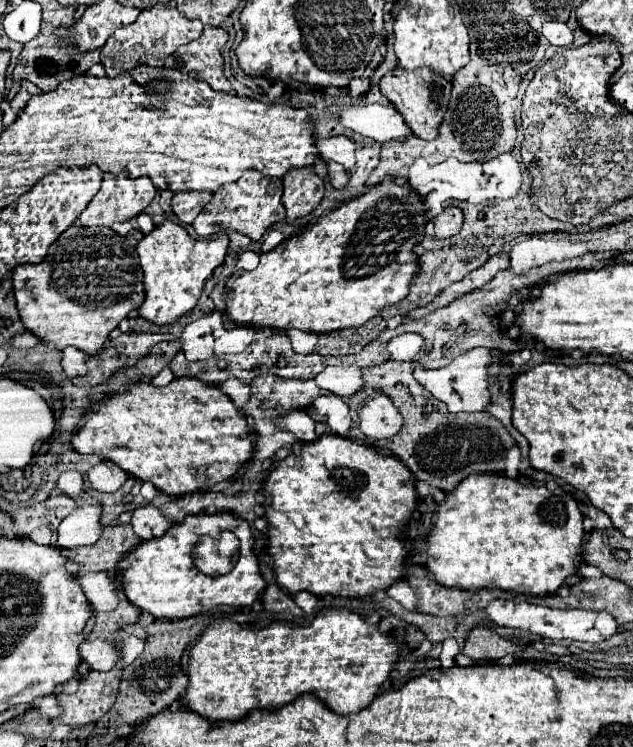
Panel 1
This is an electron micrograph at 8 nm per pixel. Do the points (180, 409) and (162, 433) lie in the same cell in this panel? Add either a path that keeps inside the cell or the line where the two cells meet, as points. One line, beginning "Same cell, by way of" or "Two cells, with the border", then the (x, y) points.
Same cell, by way of (164, 437)

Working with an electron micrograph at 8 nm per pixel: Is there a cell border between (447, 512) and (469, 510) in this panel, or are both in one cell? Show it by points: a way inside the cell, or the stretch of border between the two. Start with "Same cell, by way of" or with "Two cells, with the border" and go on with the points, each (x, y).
Same cell, by way of (457, 515)

